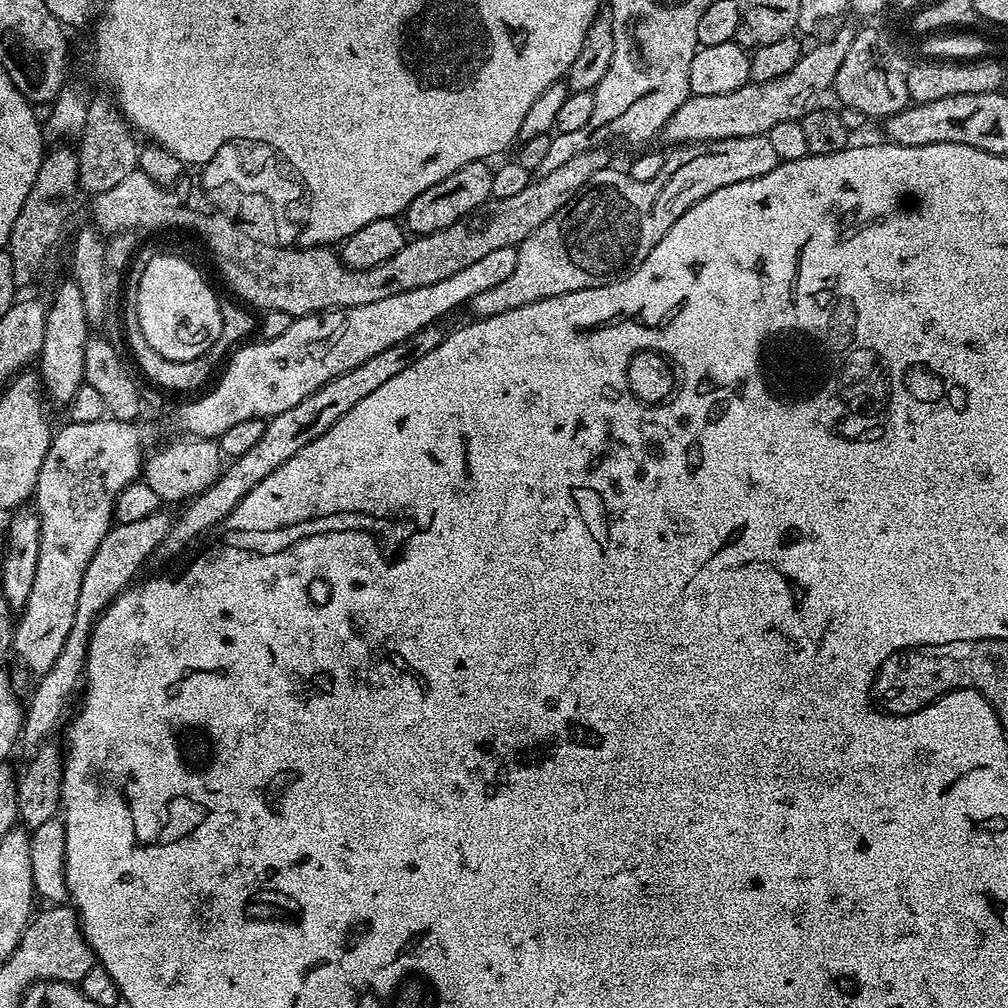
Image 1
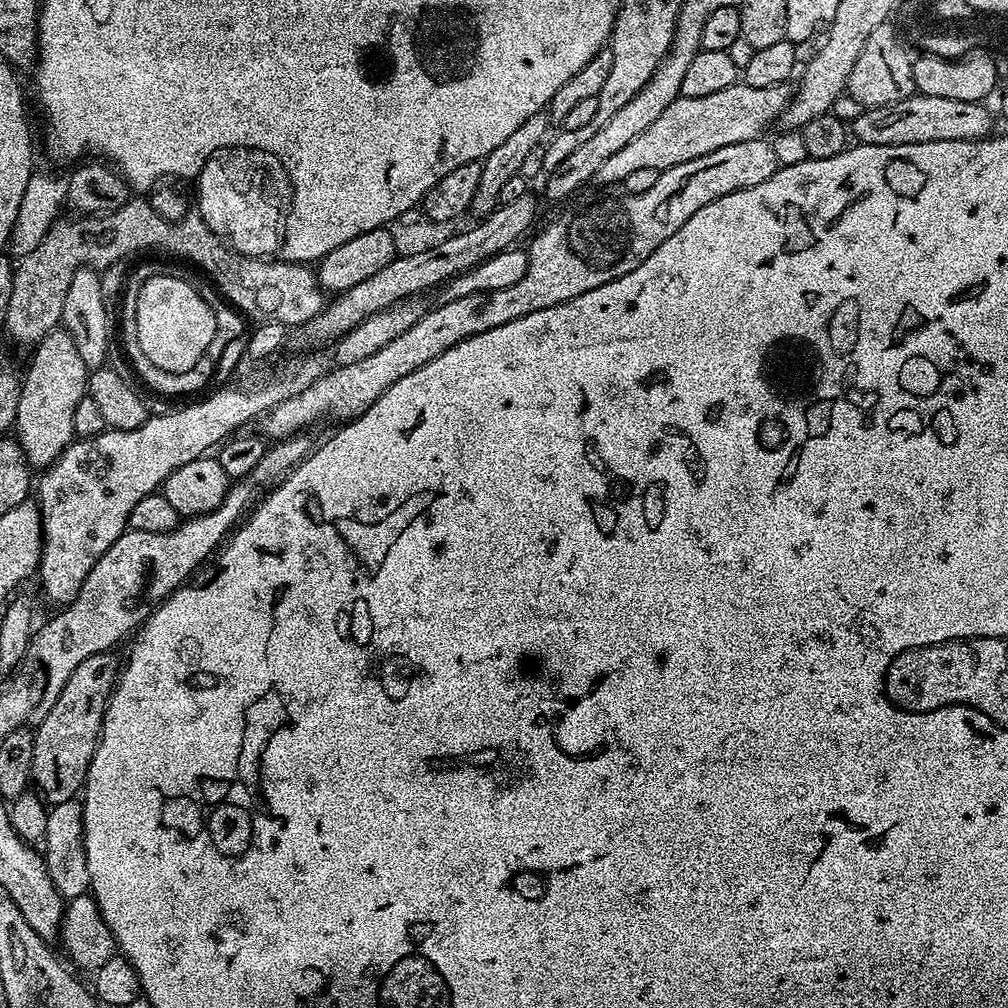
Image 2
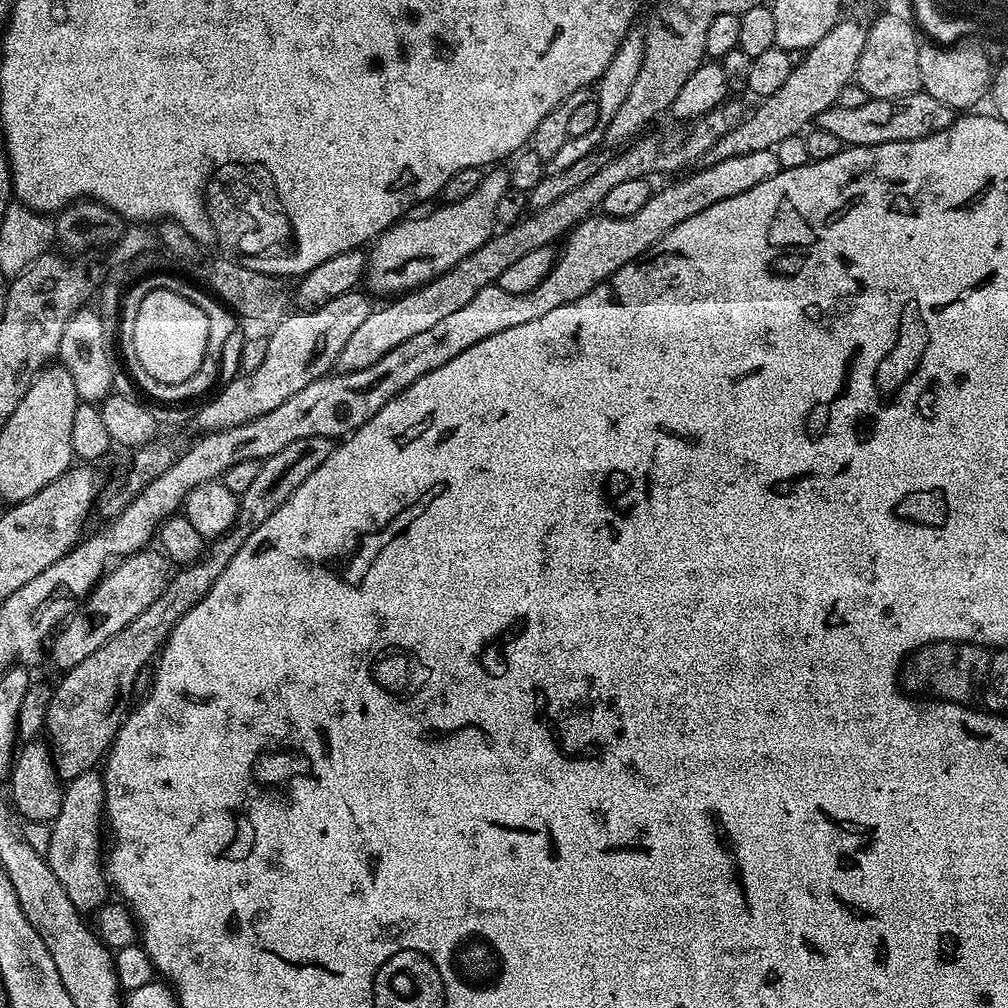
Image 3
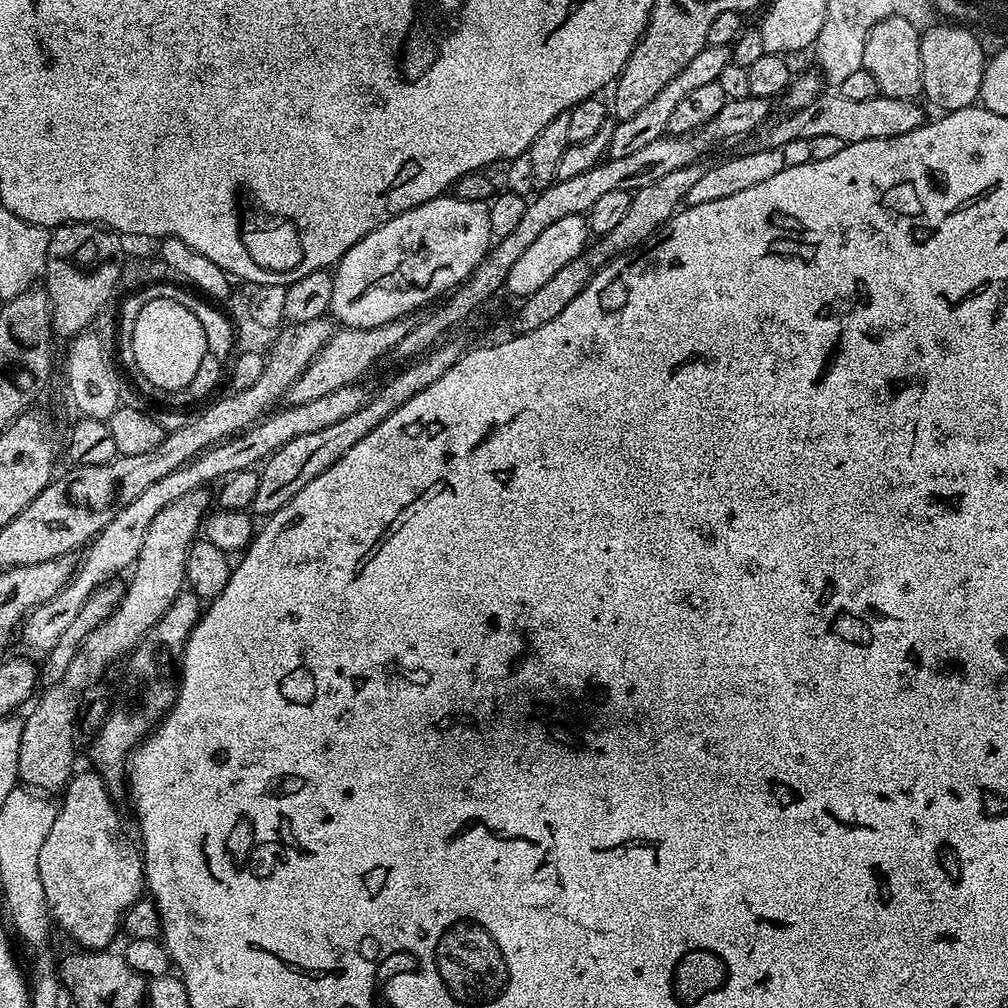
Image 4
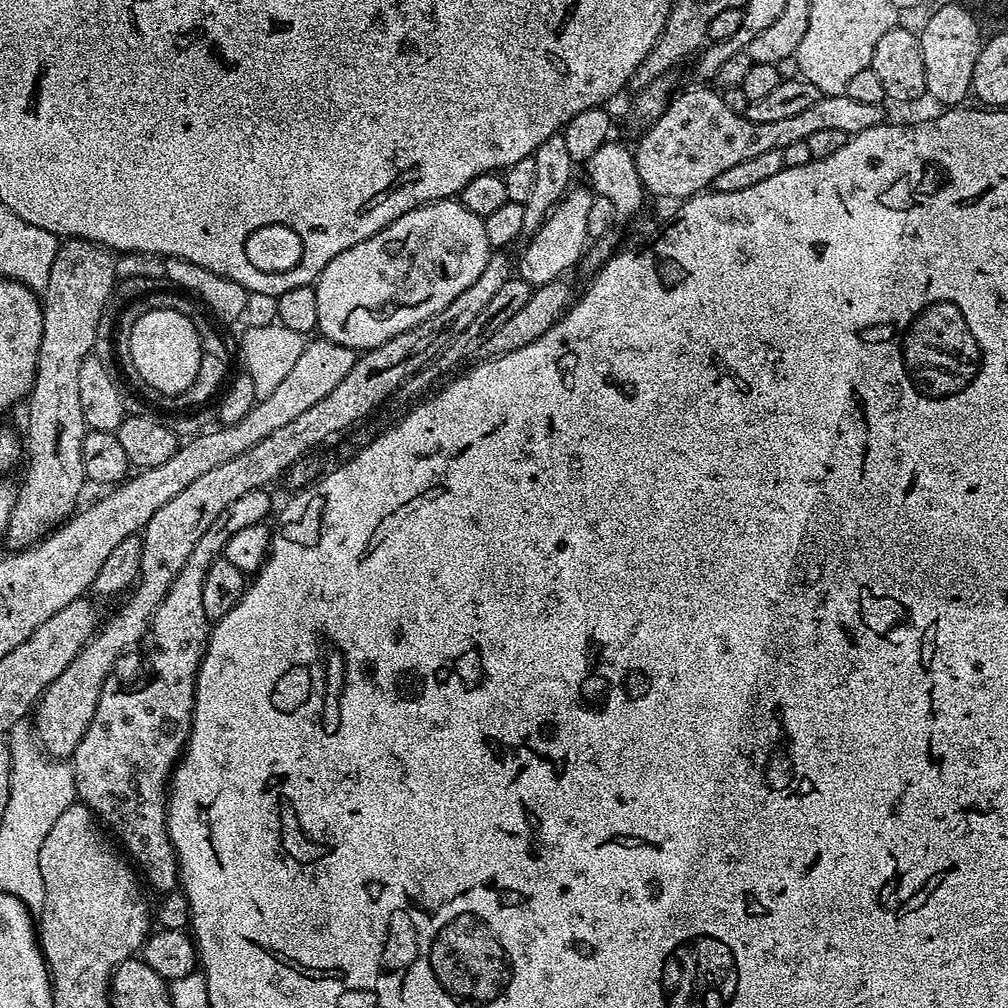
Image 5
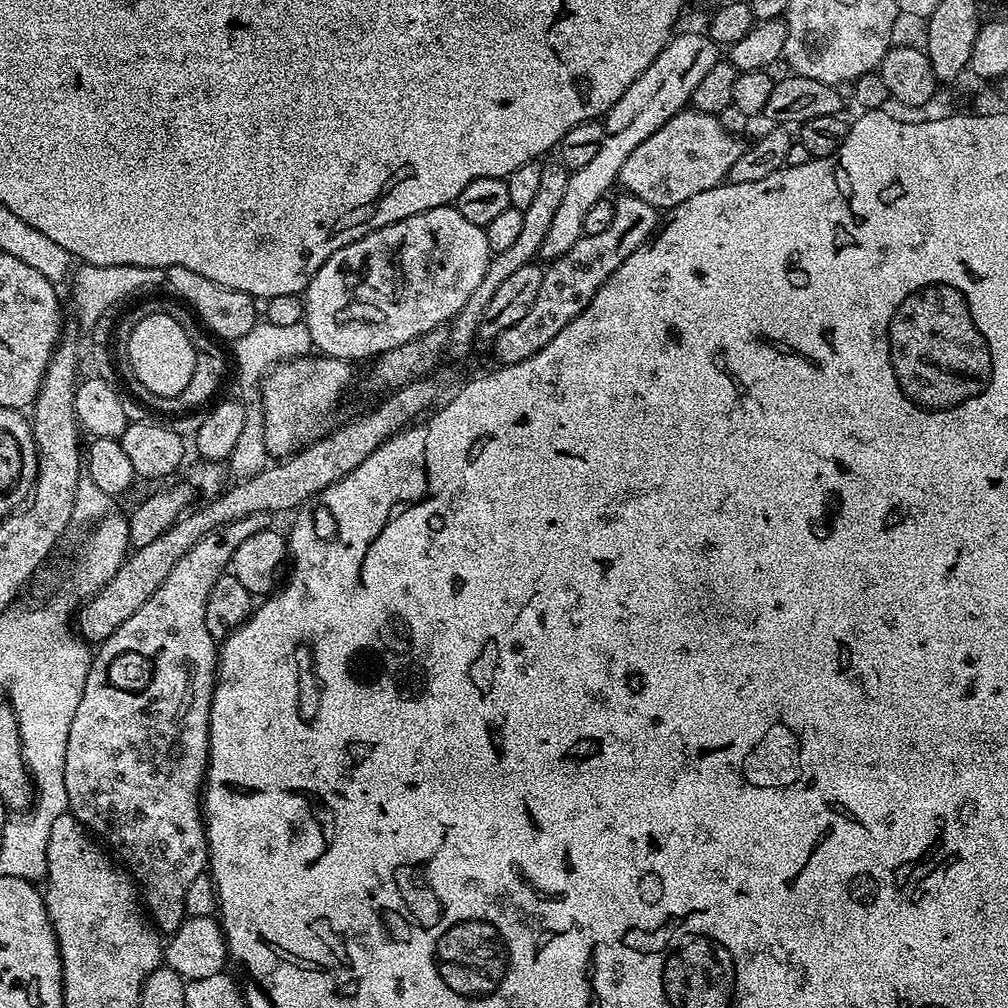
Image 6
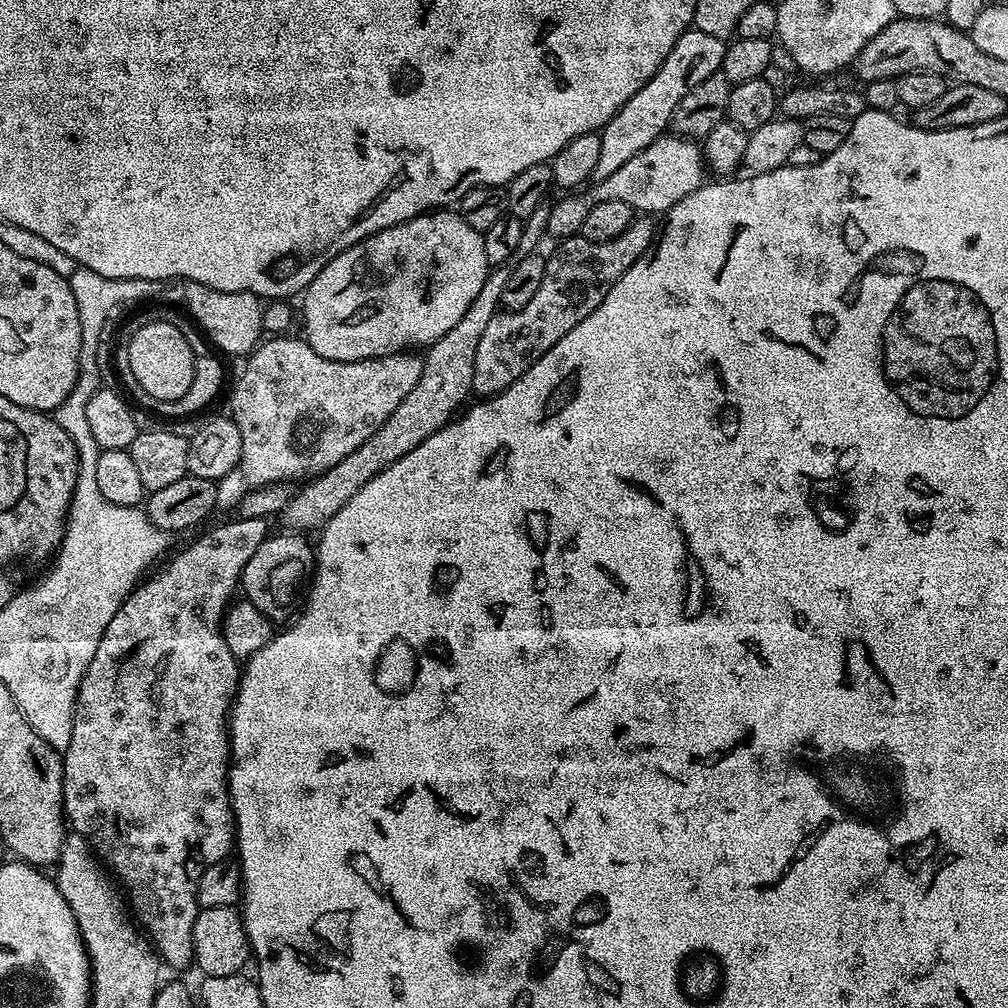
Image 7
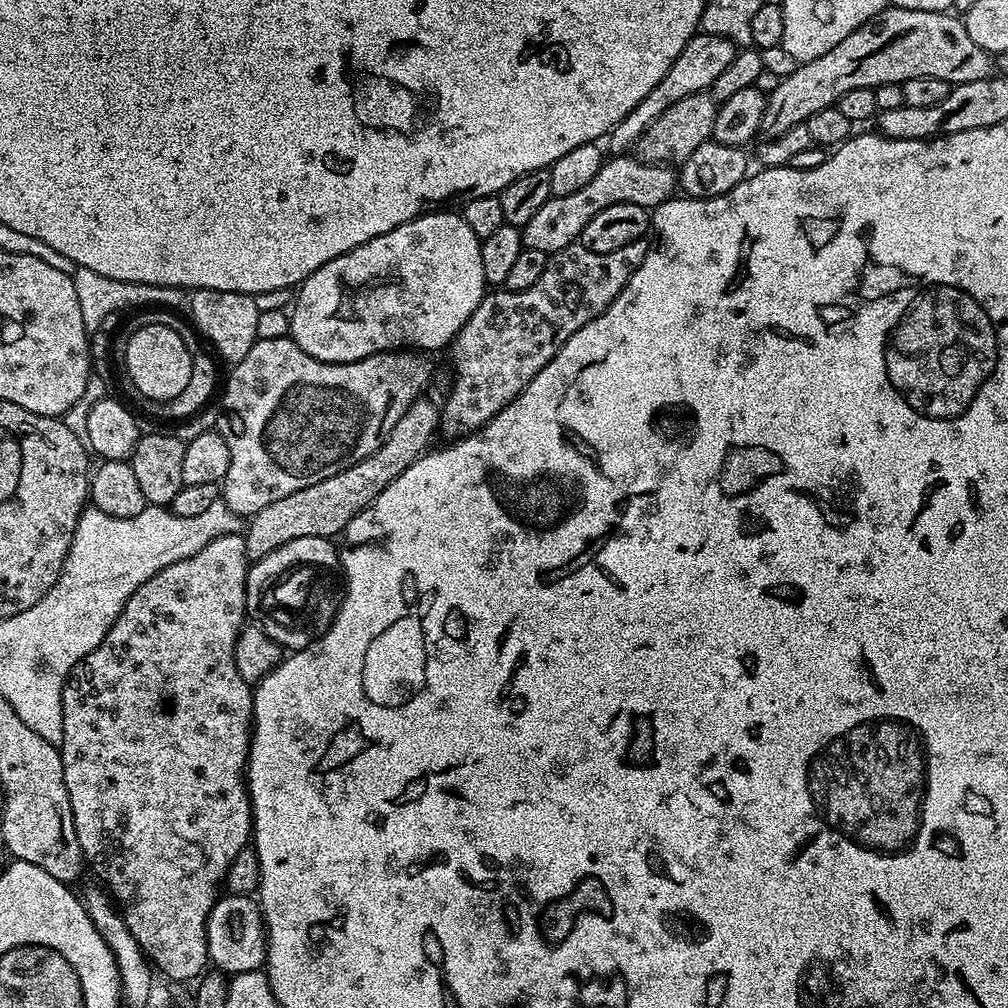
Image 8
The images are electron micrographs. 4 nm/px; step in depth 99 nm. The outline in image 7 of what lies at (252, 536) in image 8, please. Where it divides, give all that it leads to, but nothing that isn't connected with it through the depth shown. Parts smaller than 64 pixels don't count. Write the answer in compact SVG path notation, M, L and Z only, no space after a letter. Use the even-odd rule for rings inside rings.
M496 266L489 271L486 282L482 282L482 290L478 290L474 302L470 302L470 310L466 310L466 314L458 318L458 323L450 326L450 330L446 330L446 334L442 334L442 338L438 338L427 349L418 386L414 386L414 390L410 390L410 394L402 398L398 410L394 410L394 414L390 414L390 418L386 418L379 430L366 442L362 442L362 446L358 446L354 454L342 458L342 462L305 483L308 485L297 496L295 493L284 507L283 519L288 519L300 528L323 528L324 523L338 514L338 510L342 510L342 506L346 506L346 502L350 502L350 498L354 498L354 494L358 494L358 490L362 490L362 486L366 486L372 476L386 470L386 466L390 466L398 458L410 454L414 446L422 446L422 442L426 442L430 434L437 432L457 415L456 407L472 392L474 354L478 354L478 342L482 339L490 318L501 307L502 290L508 279L508 266Z

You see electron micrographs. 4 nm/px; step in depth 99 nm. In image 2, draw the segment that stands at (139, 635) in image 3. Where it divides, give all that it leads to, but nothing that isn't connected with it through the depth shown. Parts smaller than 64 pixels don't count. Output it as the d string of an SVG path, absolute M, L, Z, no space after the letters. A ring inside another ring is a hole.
M107 652L86 658L67 679L58 701L54 702L50 713L33 733L31 781L49 805L73 800L83 789L85 774L93 760L104 724L105 710L122 667L121 661L116 661L112 655Z

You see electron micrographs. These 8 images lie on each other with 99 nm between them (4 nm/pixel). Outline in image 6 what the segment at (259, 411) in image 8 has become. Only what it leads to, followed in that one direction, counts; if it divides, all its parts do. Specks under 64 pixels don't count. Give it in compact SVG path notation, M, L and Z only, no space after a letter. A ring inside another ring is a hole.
M323 354L300 356L297 360L287 360L278 366L269 368L263 384L260 386L260 407L264 409L264 438L269 457L287 458L302 448L308 447L314 440L320 440L333 431L336 420L336 407L344 396L352 376L348 373L349 361L339 360Z

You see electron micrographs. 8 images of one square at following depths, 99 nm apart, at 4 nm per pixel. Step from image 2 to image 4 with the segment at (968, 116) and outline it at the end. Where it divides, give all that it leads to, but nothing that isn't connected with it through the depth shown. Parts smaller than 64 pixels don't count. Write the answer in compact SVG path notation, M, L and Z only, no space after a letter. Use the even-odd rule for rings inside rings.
M825 91L810 106L789 111L782 120L778 121L765 136L757 135L754 142L756 148L779 148L786 142L798 142L799 140L813 140L814 138L842 138L844 144L854 142L866 142L870 138L894 138L898 134L910 134L920 124L925 123L926 115L919 108L916 100L903 100L902 98L890 98L877 94L874 98L866 98L866 102L854 102L850 98L842 98L839 91Z

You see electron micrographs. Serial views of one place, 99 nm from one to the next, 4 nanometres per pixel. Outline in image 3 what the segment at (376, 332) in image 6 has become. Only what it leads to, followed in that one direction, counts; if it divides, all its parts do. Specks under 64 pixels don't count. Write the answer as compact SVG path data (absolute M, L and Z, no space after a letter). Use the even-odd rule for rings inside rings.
M492 166L481 175L478 187L467 198L462 198L462 202L444 202L441 203L441 208L436 208L417 220L404 218L393 224L376 237L371 245L372 253L367 253L366 284L368 280L368 286L372 290L403 294L450 270L494 235L498 201L509 190L507 167Z

